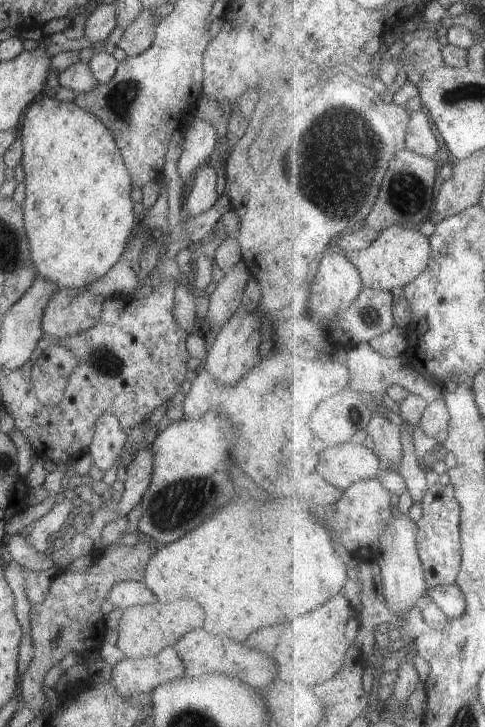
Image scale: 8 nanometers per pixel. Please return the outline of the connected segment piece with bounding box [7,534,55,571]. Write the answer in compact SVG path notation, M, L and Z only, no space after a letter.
M21 534L12 535L8 540L7 559L19 562L31 571L43 571L55 565L49 551L37 551Z

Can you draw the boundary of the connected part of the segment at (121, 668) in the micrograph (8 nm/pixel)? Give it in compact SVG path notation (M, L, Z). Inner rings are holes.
M166 647L151 657L126 657L118 662L112 671L112 683L120 695L132 699L140 693L152 693L157 686L184 676L181 656L174 647Z

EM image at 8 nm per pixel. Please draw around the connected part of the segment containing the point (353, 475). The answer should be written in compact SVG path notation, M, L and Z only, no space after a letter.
M352 441L328 448L316 471L334 486L346 490L357 482L380 476L380 462L374 449Z

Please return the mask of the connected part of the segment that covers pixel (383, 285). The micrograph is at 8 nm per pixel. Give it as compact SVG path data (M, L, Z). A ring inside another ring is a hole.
M394 225L381 232L378 240L366 250L348 253L351 261L362 271L366 287L379 291L393 291L413 283L429 266L433 259L431 238L418 228Z

